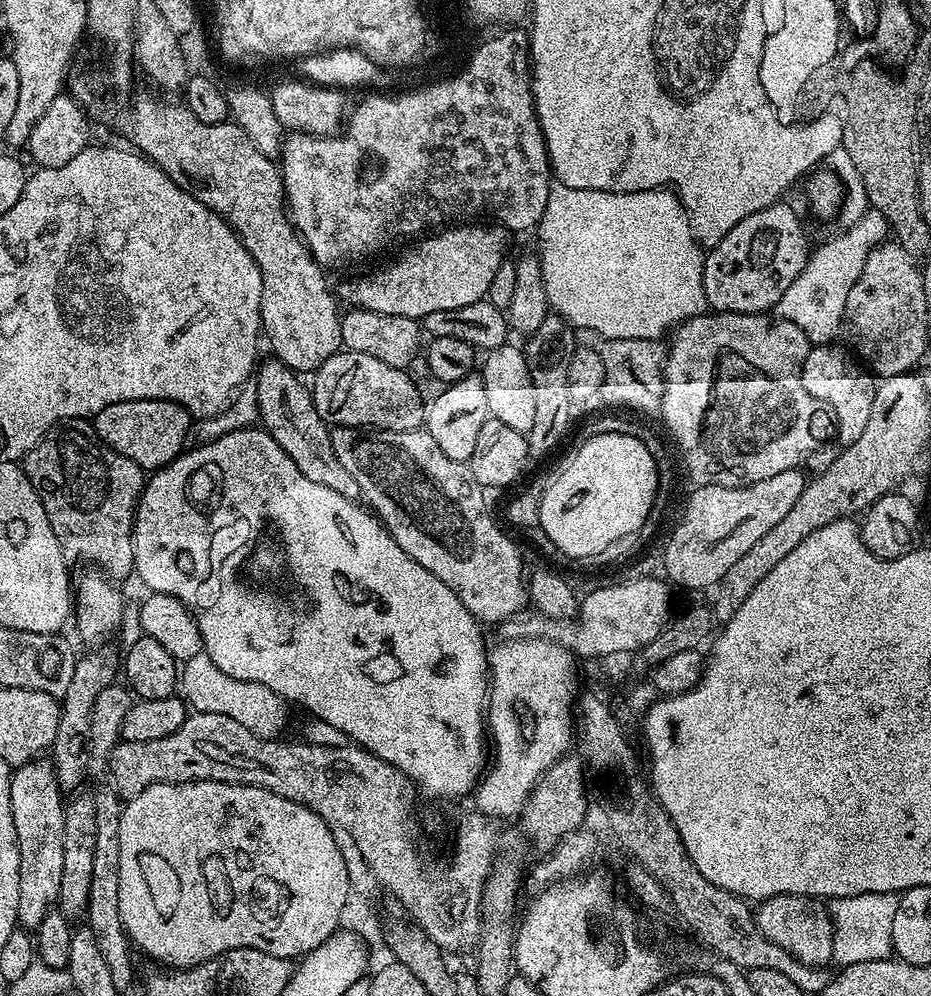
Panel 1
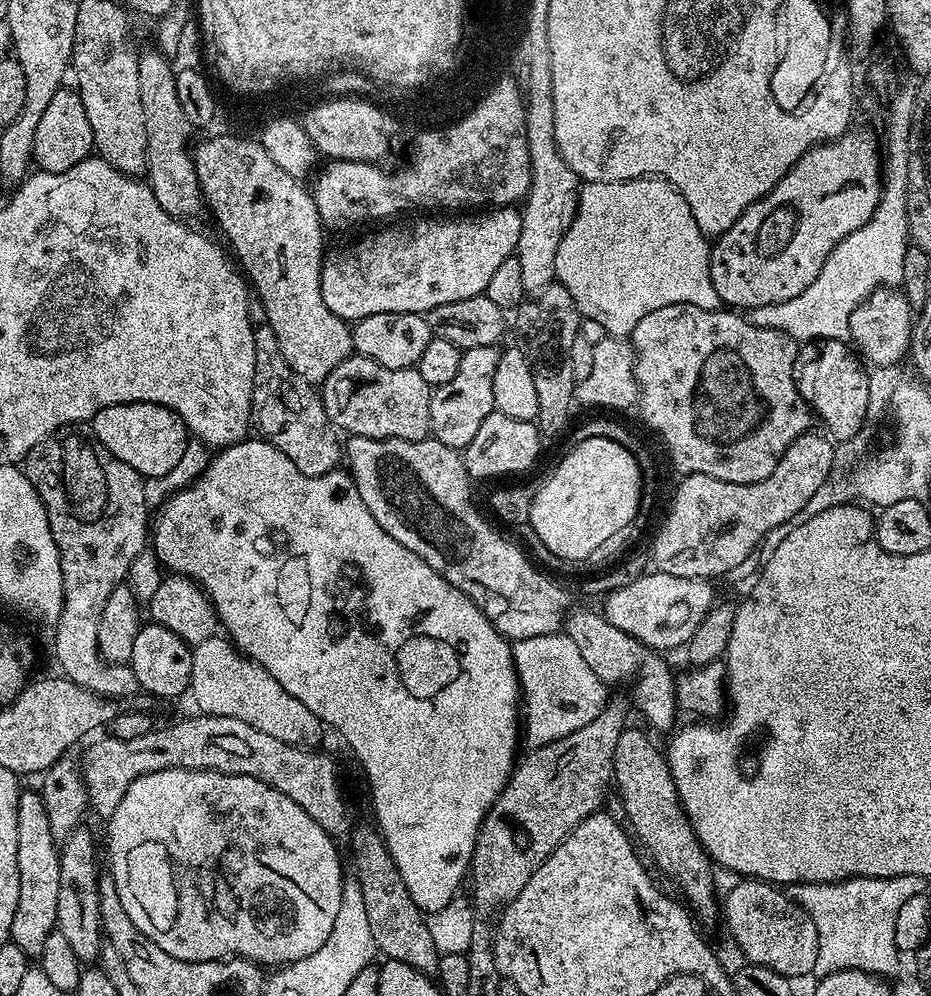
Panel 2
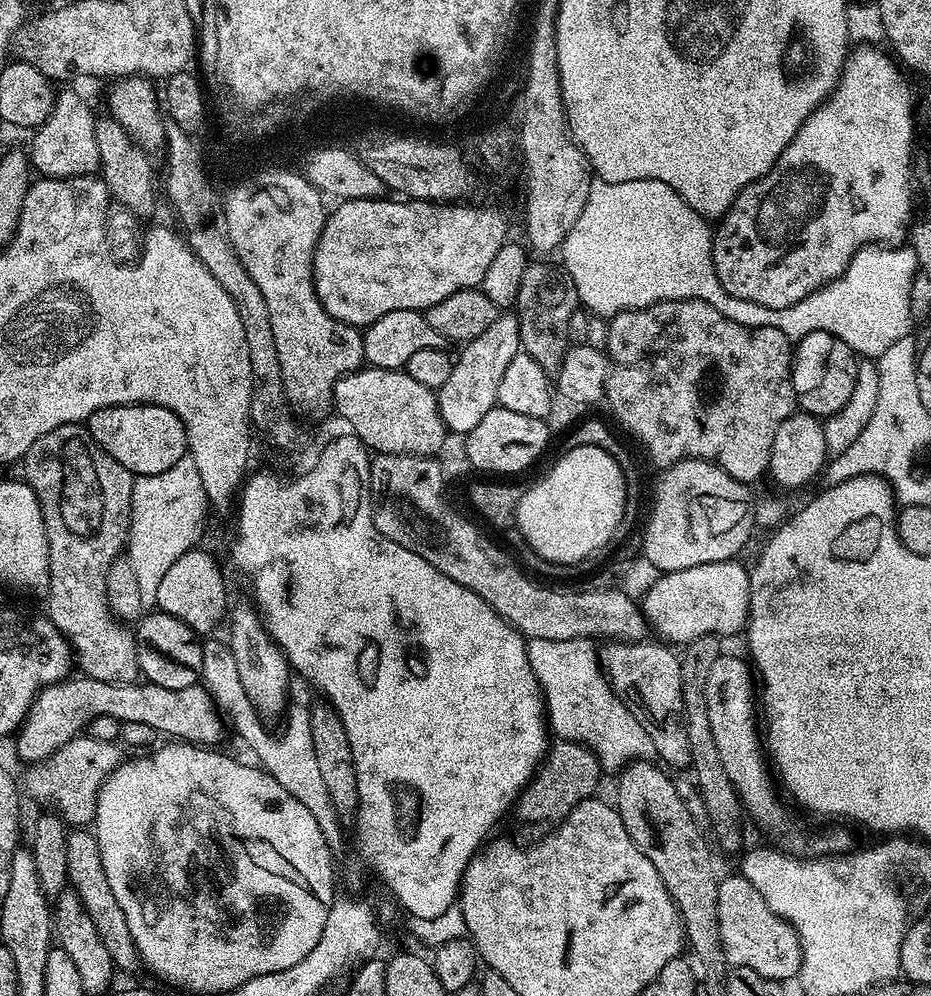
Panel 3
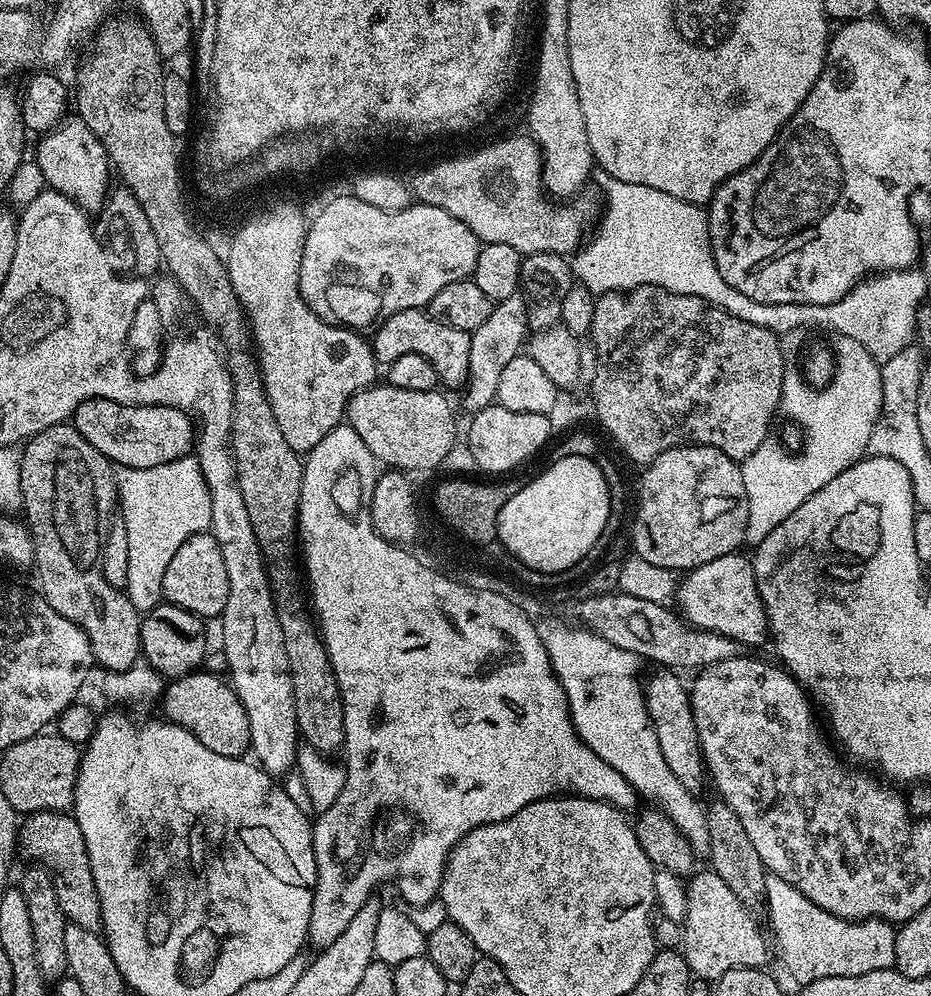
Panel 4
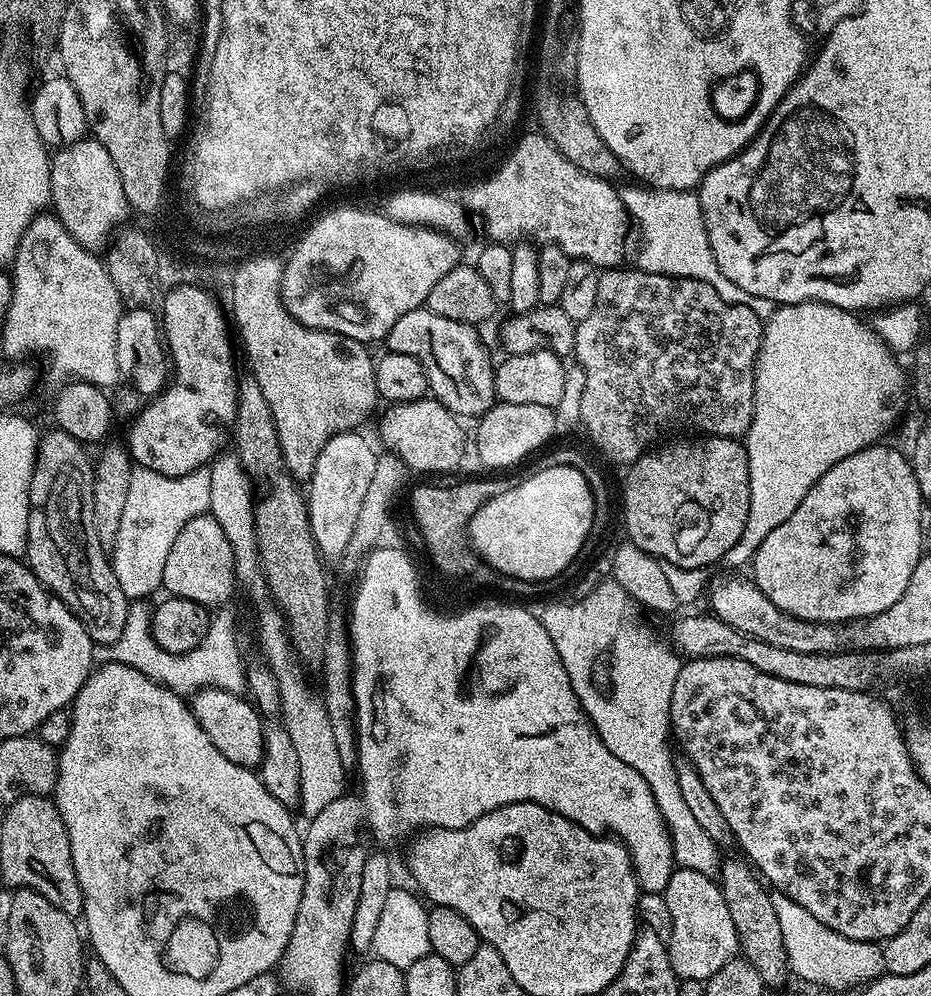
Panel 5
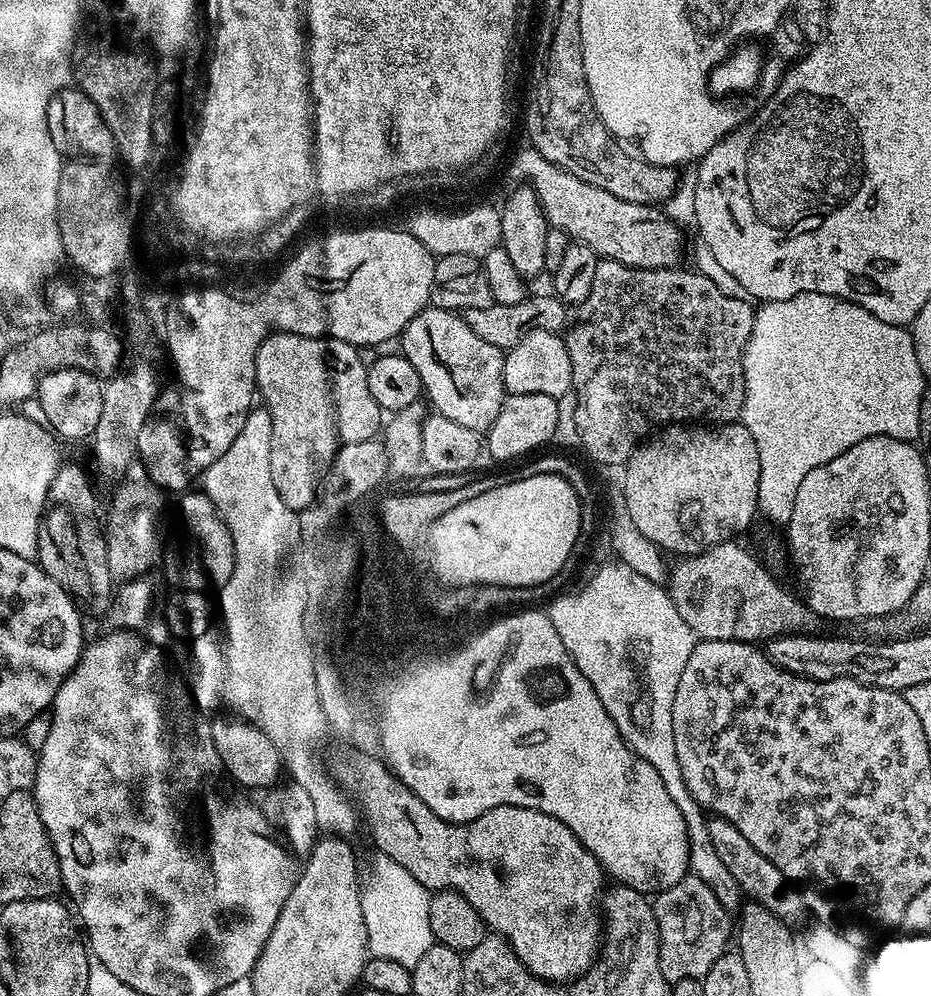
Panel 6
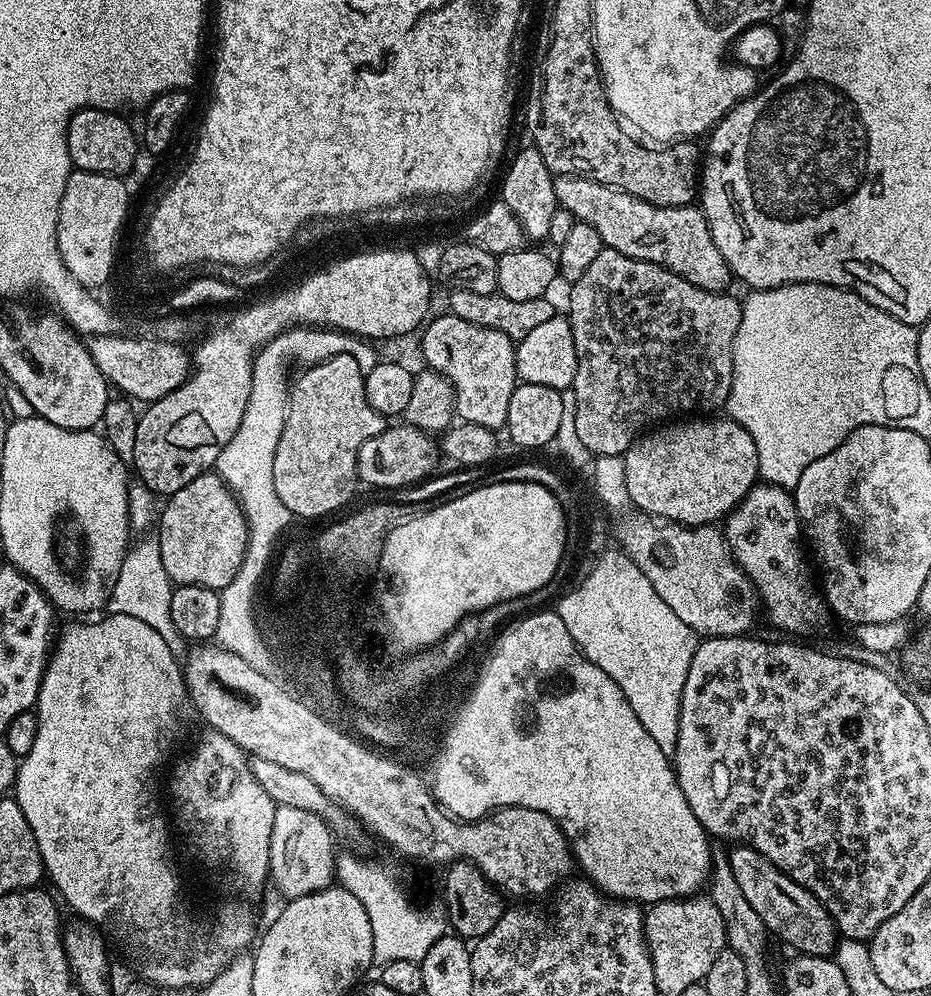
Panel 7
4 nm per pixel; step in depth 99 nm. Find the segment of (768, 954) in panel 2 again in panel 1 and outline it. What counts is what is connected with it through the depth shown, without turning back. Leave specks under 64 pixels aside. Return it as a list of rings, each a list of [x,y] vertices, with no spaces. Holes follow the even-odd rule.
[[[775,896],[755,905],[754,915],[758,930],[811,968],[824,968],[832,964],[834,930],[829,909],[819,899],[810,896]]]

